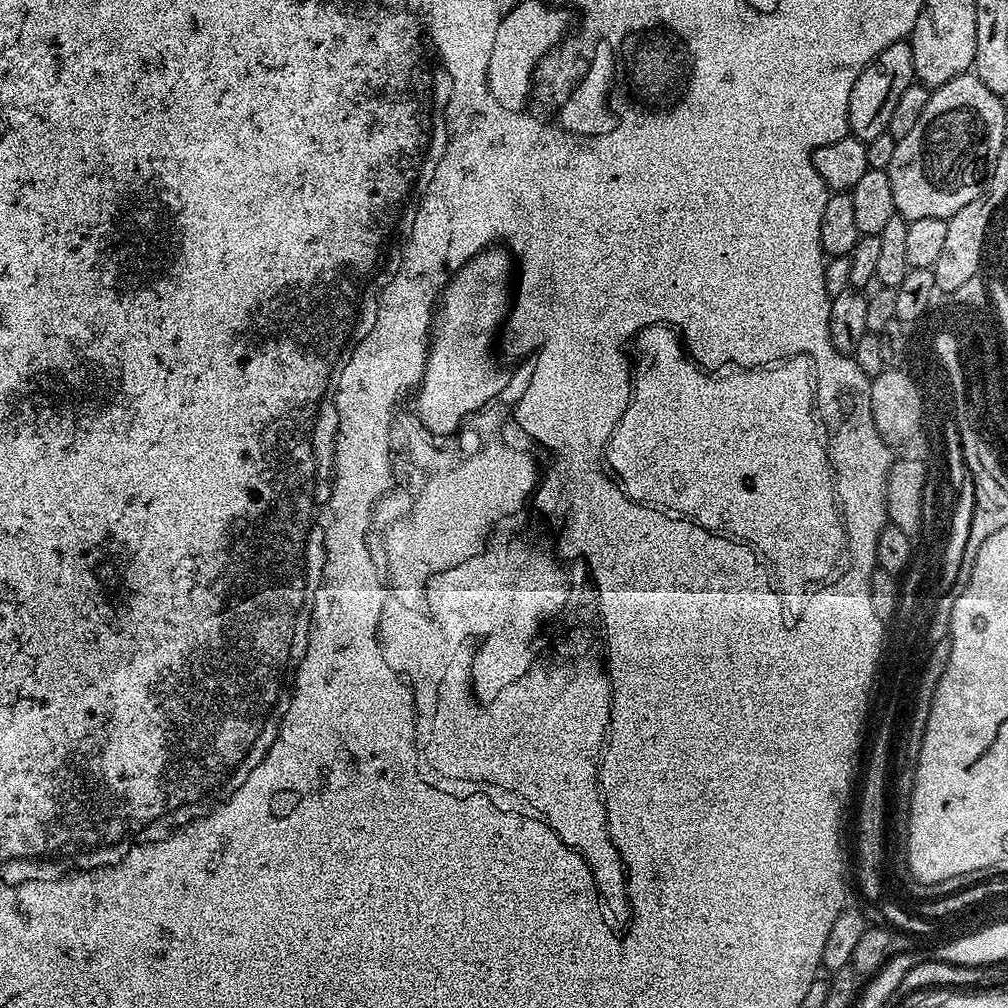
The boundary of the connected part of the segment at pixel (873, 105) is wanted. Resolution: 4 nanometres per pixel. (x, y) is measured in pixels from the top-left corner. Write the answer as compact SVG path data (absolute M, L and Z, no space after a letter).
M907 39L886 46L886 50L874 57L864 67L862 74L854 82L854 90L850 90L848 103L848 131L857 140L870 141L887 133L890 114L894 114L894 106L898 98L902 98L902 90L906 90L914 82L912 74L912 45Z

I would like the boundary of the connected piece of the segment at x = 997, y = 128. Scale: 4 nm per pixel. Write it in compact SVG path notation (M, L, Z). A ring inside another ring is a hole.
M965 74L950 78L950 82L931 89L926 110L918 117L918 122L910 129L906 138L896 141L893 158L886 169L890 178L890 194L893 195L896 215L905 220L918 218L942 218L947 220L966 202L974 202L978 198L981 187L988 178L988 173L1001 152L1004 144L1004 104L999 95L986 86L975 74Z

